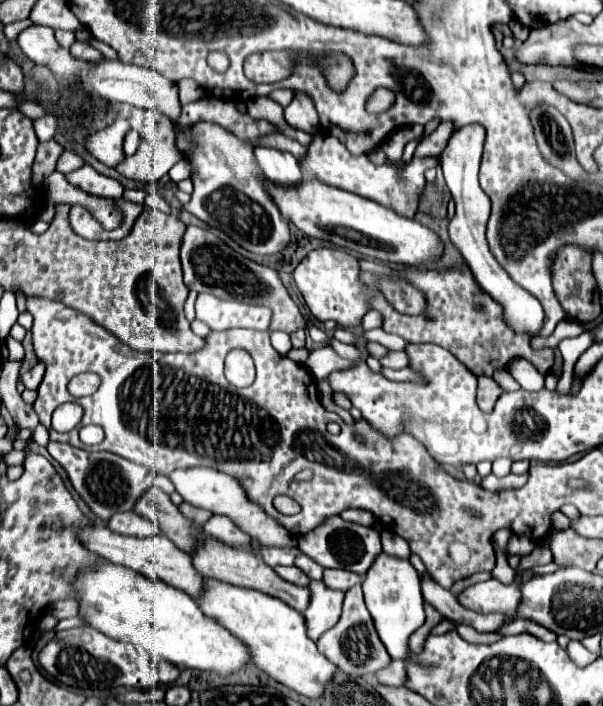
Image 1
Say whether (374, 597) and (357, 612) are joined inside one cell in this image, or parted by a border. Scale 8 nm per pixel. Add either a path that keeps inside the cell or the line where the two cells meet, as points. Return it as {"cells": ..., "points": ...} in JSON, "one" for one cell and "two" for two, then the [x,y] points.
{"cells":"two","points":[[362,584],[365,605],[373,618],[375,629],[392,660]]}

